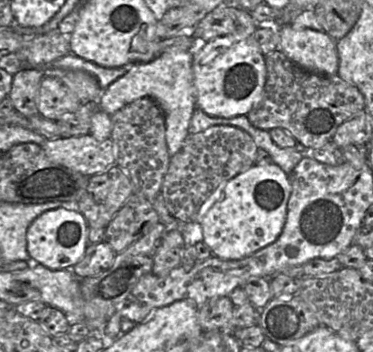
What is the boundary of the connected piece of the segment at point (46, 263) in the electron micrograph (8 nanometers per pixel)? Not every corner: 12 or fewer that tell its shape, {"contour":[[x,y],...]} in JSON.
{"contour":[[75,206],[48,210],[27,229],[27,253],[70,270],[87,229]]}

